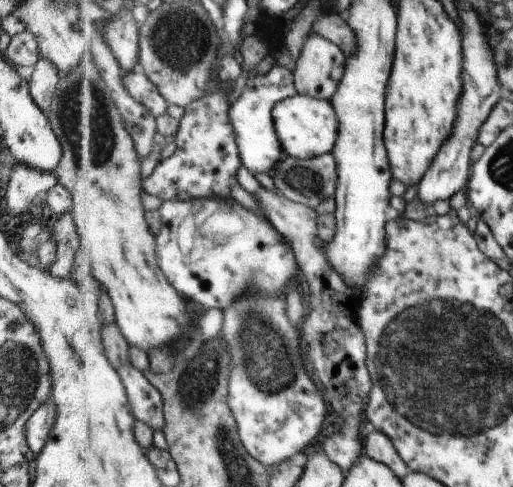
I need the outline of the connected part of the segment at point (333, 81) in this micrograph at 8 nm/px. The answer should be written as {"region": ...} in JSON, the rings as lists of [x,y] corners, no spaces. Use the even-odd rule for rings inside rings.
{"region":[[[311,28],[303,44],[296,69],[293,71],[298,93],[331,101],[344,78],[347,63],[346,53],[336,43],[317,35]]]}

